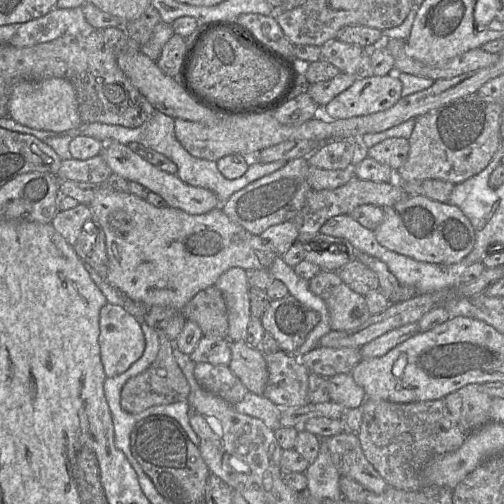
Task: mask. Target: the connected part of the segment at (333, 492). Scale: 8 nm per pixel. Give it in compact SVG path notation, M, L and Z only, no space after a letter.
M322 442L317 458L312 462L307 471L307 491L317 499L342 499L339 486L341 474L337 470L331 453L325 442Z

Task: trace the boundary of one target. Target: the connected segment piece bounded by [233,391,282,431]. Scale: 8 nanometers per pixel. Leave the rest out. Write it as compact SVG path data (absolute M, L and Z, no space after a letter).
M249 391L242 401L233 406L239 413L261 419L273 431L282 427L280 424L282 408L264 395Z

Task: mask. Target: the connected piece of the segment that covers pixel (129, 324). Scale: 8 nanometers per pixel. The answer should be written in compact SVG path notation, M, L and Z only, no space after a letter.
M105 304L99 314L100 357L106 377L125 372L143 354L145 337L142 320L123 307Z

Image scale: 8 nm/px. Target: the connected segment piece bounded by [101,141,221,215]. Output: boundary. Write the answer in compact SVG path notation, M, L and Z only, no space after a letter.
M117 141L106 142L101 155L104 157L113 174L117 174L129 182L137 182L146 187L149 191L158 194L166 201L166 206L181 209L192 215L198 215L205 214L221 205L214 192L186 184L177 174L162 171L134 153L128 148L128 145L121 144Z

